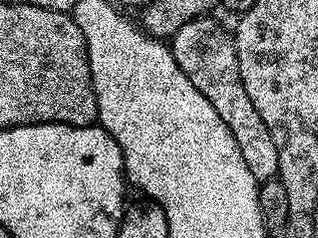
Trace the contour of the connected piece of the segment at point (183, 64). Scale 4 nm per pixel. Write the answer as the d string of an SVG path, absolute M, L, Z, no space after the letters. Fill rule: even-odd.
M201 16L192 22L184 22L176 34L169 37L170 53L176 58L176 66L184 70L188 82L196 86L212 102L216 114L224 118L224 122L232 130L236 138L236 146L240 146L240 154L244 154L244 162L248 162L248 170L259 182L275 179L280 166L280 154L276 154L276 142L264 126L264 118L256 114L256 106L252 106L252 98L244 90L244 82L240 82L240 62L236 54L233 35L225 32L210 16Z

